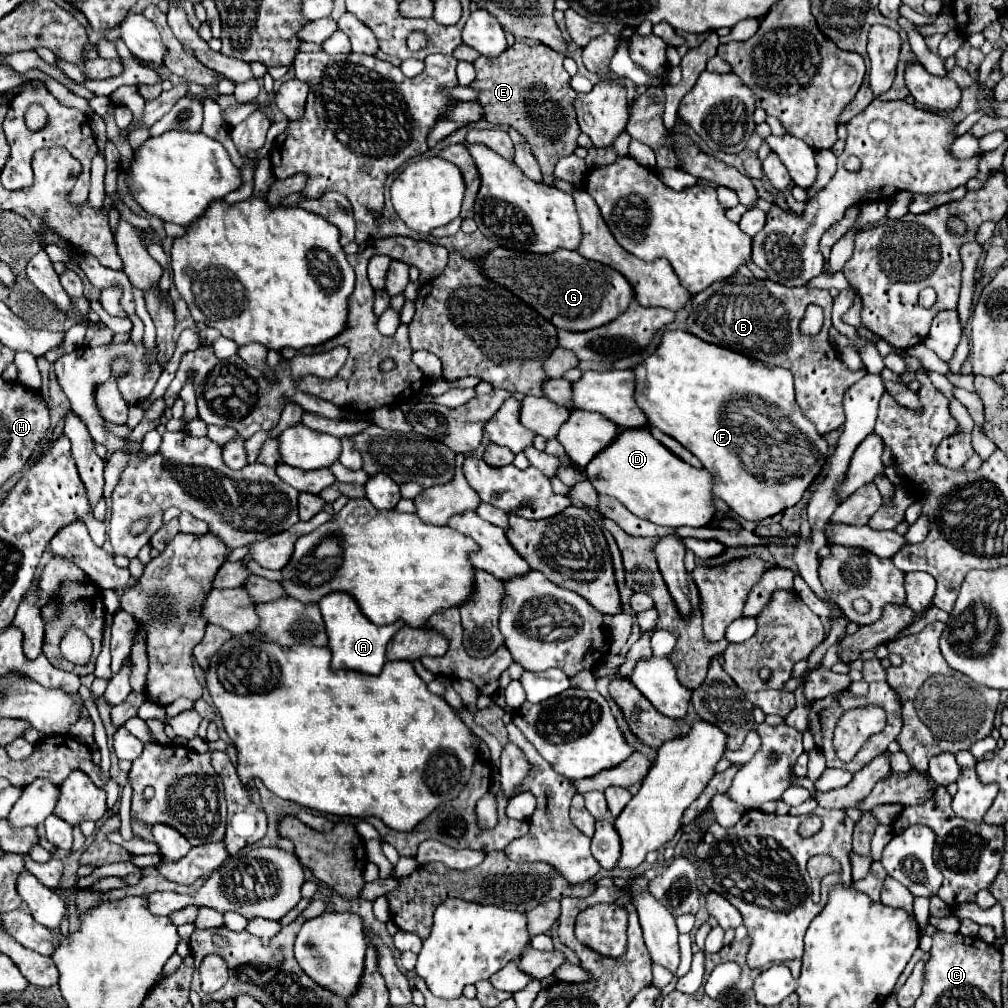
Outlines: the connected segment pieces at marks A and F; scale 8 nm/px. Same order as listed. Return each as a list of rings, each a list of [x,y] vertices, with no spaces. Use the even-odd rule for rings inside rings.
[[[344,591],[322,597],[318,605],[320,605],[322,617],[326,623],[326,631],[330,637],[328,647],[332,651],[332,667],[378,675],[382,671],[382,665],[386,663],[386,645],[396,635],[396,631],[402,627],[402,621],[392,623],[392,625],[382,625],[382,627],[374,625],[372,621],[366,619],[366,615],[362,615],[358,603]]]
[[[664,331],[654,355],[636,365],[634,373],[630,369],[586,371],[582,379],[574,383],[574,405],[602,413],[622,429],[650,425],[680,441],[714,475],[714,495],[726,501],[732,513],[746,521],[762,521],[794,507],[820,475],[830,455],[826,439],[818,435],[816,427],[802,415],[794,399],[792,373],[782,367],[768,367],[762,361],[754,361],[726,347],[704,343],[688,331]],[[796,477],[798,485],[784,485],[784,479]]]

